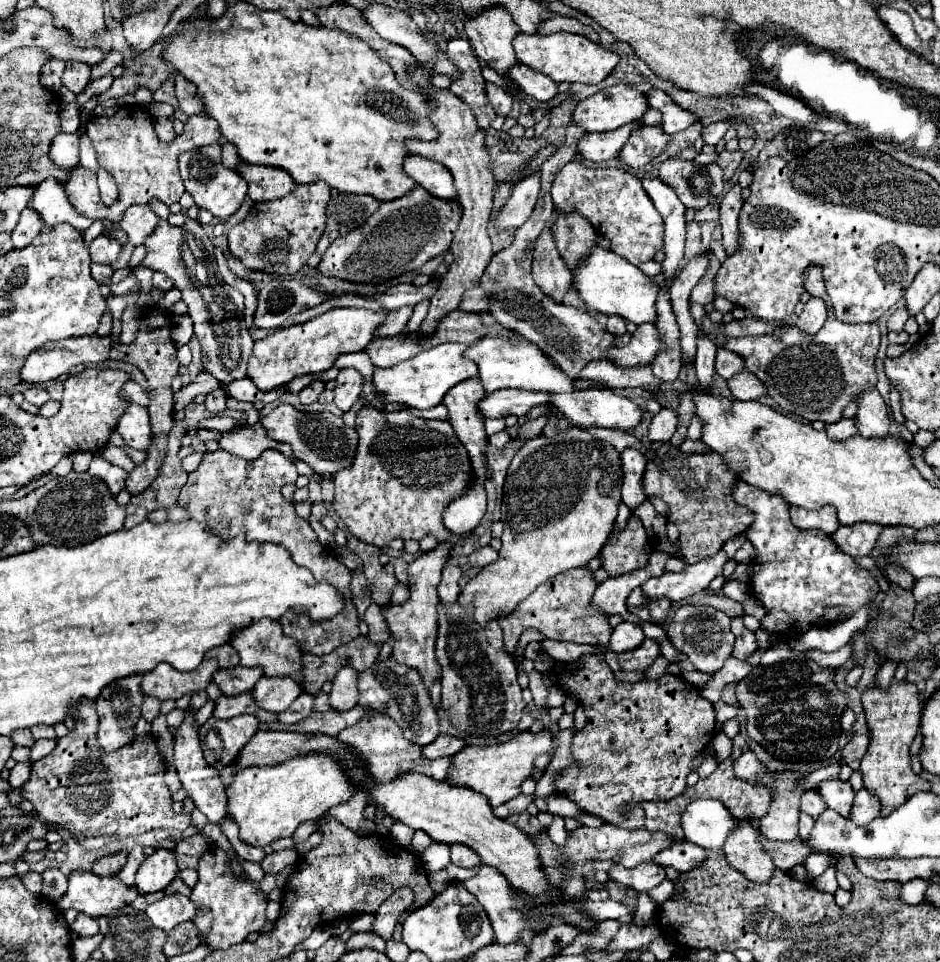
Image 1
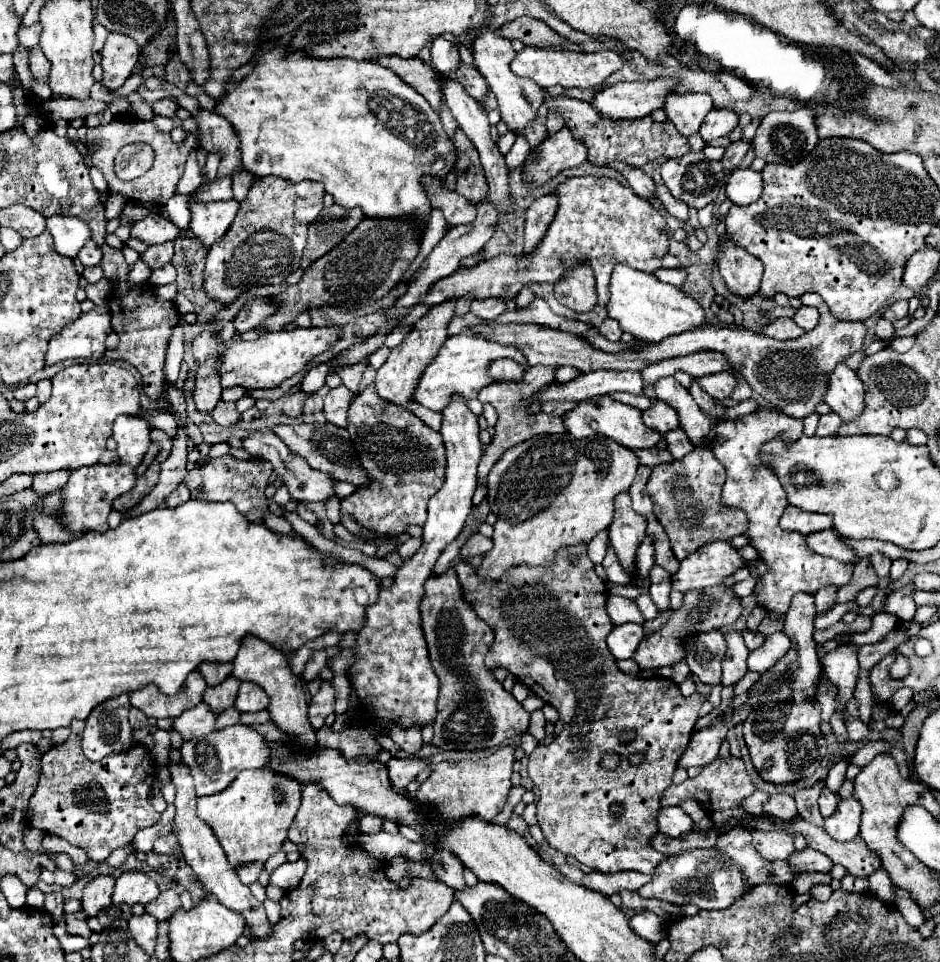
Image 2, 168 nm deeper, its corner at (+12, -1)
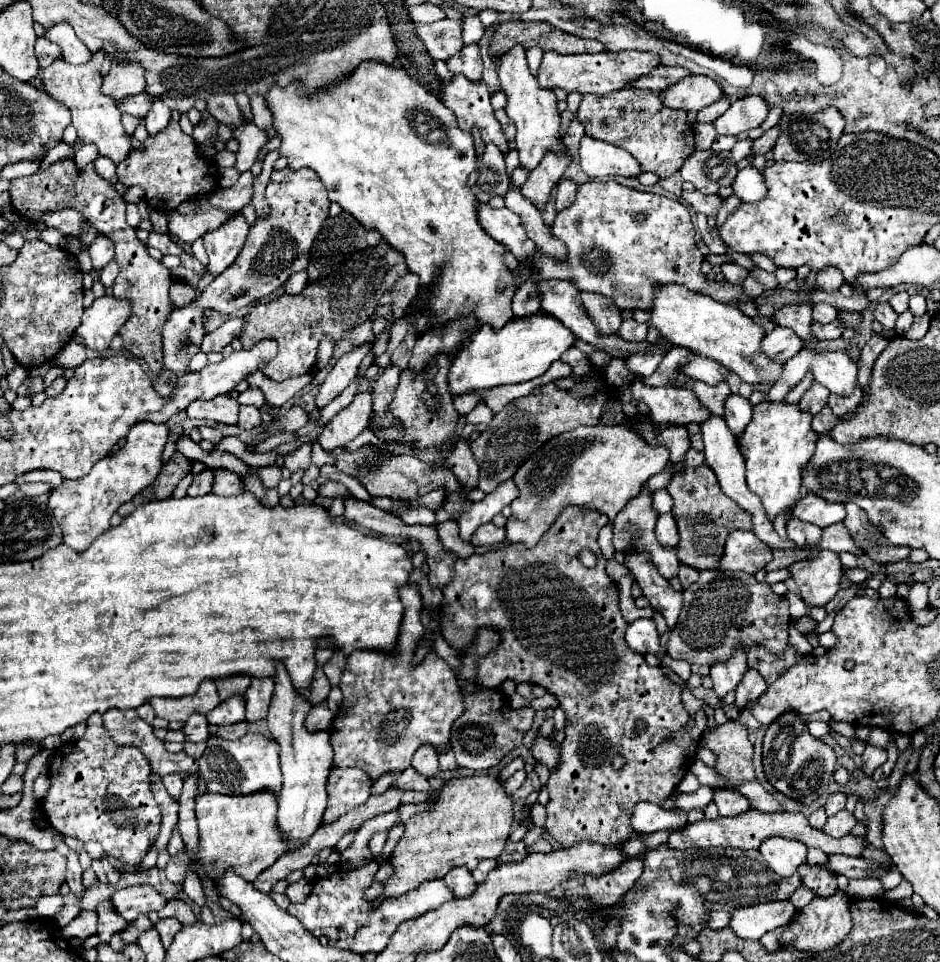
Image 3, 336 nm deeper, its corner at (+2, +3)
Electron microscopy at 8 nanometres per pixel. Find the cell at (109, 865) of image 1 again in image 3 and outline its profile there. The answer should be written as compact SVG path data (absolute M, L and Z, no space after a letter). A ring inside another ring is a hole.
M105 900L105 902L99 904L97 914L99 914L99 930L97 930L97 936L101 938L101 942L109 944L113 934L119 934L121 930L125 930L127 922L117 916L117 912L113 910L113 906L111 906L109 900Z

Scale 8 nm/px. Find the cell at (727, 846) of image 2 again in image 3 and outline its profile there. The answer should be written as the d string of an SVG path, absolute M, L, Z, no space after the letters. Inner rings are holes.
M803 864L803 866L799 866L799 874L803 876L803 884L807 888L811 888L815 892L815 896L819 896L819 898L829 898L829 896L837 894L837 890L839 890L835 876L831 876L825 866Z

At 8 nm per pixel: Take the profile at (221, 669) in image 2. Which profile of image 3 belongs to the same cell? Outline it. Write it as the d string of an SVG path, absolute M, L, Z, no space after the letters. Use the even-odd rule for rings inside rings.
M227 676L227 678L217 678L215 680L221 700L227 700L231 696L243 696L249 682L251 680L247 676Z

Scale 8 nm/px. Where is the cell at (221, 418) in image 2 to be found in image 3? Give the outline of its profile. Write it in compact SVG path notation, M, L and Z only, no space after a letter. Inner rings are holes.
M241 406L239 410L239 428L245 430L253 430L257 426L261 426L261 412L255 406Z

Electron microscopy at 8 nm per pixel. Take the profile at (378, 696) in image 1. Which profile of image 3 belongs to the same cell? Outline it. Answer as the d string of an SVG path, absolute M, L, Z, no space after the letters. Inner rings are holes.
M421 746L421 748L415 752L411 766L413 766L419 774L423 774L425 778L433 778L433 776L437 776L437 772L441 770L441 768L439 768L439 760L437 760L437 752L435 752L431 746Z

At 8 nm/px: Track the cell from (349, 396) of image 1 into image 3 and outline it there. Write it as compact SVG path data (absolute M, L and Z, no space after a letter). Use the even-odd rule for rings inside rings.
M363 392L357 394L353 404L347 406L345 410L341 410L323 430L323 434L319 436L319 444L325 452L335 450L345 446L347 442L351 442L359 432L363 432L369 422L371 422L371 394Z

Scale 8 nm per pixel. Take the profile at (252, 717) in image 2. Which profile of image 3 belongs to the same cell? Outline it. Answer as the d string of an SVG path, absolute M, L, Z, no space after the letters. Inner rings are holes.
M239 722L239 724L231 724L231 726L221 726L215 734L211 736L219 736L225 740L237 740L247 732L247 722Z

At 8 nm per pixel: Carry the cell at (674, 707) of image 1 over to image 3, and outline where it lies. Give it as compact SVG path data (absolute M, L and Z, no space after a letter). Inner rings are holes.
M569 506L569 510L565 510L565 514L561 514L561 518L557 518L557 522L553 522L553 526L543 534L541 542L537 542L537 546L533 548L525 548L525 546L503 546L499 550L489 550L485 554L473 554L469 558L457 560L455 562L455 576L453 580L443 588L443 598L445 598L445 612L441 614L441 632L443 638L449 642L451 648L457 646L469 646L469 642L473 642L473 634L477 634L477 630L481 628L491 628L497 630L497 634L501 634L501 646L497 646L497 650L493 654L489 654L489 658L481 658L481 662L477 662L477 684L485 686L485 688L497 688L501 686L501 682L505 680L513 680L515 684L521 682L529 682L529 684L537 684L543 686L547 692L553 692L559 700L561 710L565 712L567 724L565 724L565 740L561 744L561 758L559 758L559 768L549 776L547 782L547 790L551 794L547 808L547 824L545 830L551 834L551 838L555 838L555 842L559 842L563 848L569 848L577 842L599 842L605 846L615 846L621 844L625 840L629 840L635 832L629 826L629 818L633 812L633 806L637 802L663 802L681 782L681 778L685 776L689 764L695 758L695 748L697 742L707 726L707 716L705 710L697 710L695 714L689 714L681 702L681 686L671 682L667 678L667 670L663 666L649 666L643 658L643 654L637 654L633 650L629 650L627 642L625 642L625 628L627 622L619 610L619 590L617 584L607 576L605 572L605 556L599 550L597 544L597 534L599 530L609 522L609 518L605 518L605 514L597 514L595 510L577 510L577 506ZM581 550L591 550L593 554L597 554L597 566L595 568L587 568L579 562L579 552ZM693 720L691 730L687 730L687 724ZM637 722L643 724L643 732L637 732ZM615 754L621 754L627 760L627 766L623 770L613 770L611 768L611 760Z

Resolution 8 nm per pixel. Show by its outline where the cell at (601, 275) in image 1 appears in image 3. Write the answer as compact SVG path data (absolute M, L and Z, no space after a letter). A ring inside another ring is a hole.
M671 284L655 290L649 316L659 328L661 336L671 338L675 346L721 362L727 370L735 372L747 384L775 384L775 380L779 380L783 372L783 362L771 360L761 350L761 340L767 334L765 328L759 326L753 318L745 316L737 306L729 306L705 294L691 292L685 286Z

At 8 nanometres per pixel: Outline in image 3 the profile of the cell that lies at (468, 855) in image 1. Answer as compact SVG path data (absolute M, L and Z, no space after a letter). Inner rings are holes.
M465 868L449 870L449 874L443 880L445 880L445 884L449 886L449 890L453 892L455 898L465 898L465 896L473 894L473 890L477 886L473 876L471 876L471 872L465 870Z

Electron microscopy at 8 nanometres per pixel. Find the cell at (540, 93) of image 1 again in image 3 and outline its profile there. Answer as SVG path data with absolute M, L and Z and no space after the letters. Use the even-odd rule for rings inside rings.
M625 88L605 96L585 94L577 118L585 126L587 136L625 148L641 164L643 172L653 172L659 178L673 176L681 168L681 162L695 150L695 136L687 124L687 112L665 106L661 92L655 90Z

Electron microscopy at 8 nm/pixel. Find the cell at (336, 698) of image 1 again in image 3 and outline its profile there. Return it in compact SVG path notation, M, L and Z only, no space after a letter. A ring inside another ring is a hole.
M317 704L309 710L307 718L305 718L305 728L309 732L317 732L317 730L329 730L333 722L333 712L327 708L327 704Z

